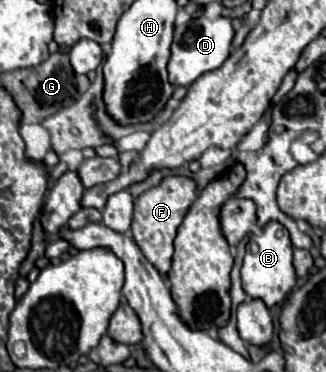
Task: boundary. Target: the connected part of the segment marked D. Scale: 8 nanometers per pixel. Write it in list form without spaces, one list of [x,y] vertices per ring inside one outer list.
[[[200,16],[200,18],[192,18],[184,26],[176,26],[174,42],[172,42],[172,56],[168,62],[170,84],[172,86],[190,86],[204,72],[210,72],[222,66],[222,62],[230,54],[232,38],[234,38],[234,26],[232,26],[232,20],[226,16],[218,16],[216,20]]]

